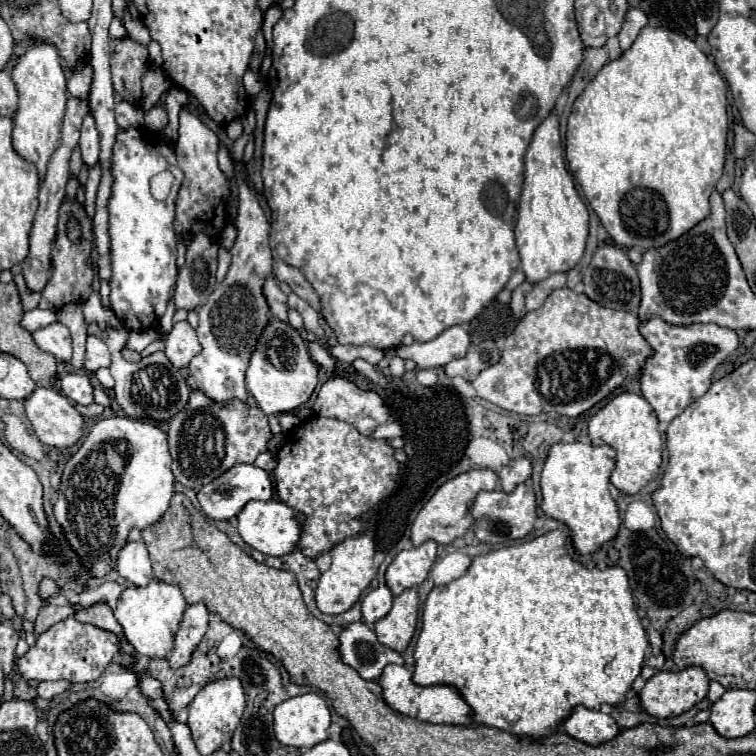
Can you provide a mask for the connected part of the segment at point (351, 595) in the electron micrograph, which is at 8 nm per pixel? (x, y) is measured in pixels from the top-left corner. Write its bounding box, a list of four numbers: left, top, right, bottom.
[315,534,375,614]

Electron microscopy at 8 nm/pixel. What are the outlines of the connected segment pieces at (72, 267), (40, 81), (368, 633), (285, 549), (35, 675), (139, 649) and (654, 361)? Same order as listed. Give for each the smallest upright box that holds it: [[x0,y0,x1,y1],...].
[[39,196,93,310],[11,44,67,180],[337,622,403,680],[237,498,303,556],[17,616,121,684],[115,580,187,660],[639,318,739,422]]

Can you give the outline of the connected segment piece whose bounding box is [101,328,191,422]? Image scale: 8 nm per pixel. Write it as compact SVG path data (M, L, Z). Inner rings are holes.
M105 328L101 332L103 342L109 346L113 362L109 366L113 378L115 378L115 400L123 408L123 412L131 418L143 418L143 420L155 420L155 422L169 422L183 406L187 406L187 398L191 394L191 388L183 376L183 370L177 366L171 366L165 352L155 352L151 356L141 358L139 362L127 362L121 356L121 350L127 342L127 330L125 328Z

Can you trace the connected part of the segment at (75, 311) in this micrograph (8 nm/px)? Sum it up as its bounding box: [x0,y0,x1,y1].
[57,306,87,370]

